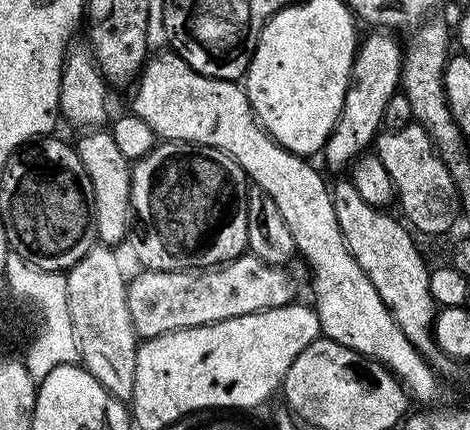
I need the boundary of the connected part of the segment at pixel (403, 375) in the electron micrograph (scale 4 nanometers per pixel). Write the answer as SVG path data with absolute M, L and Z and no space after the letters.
M164 51L158 56L153 54L146 59L141 75L135 81L137 93L133 96L132 115L143 118L143 122L147 122L147 126L151 126L153 133L162 141L202 144L226 152L245 171L245 175L256 187L271 194L275 206L279 206L279 214L283 214L283 222L287 222L287 230L291 230L291 238L295 242L299 256L309 263L309 268L313 271L311 304L321 323L321 336L339 342L369 360L379 361L401 381L401 385L414 401L435 399L439 377L429 363L421 357L419 350L415 350L415 346L407 342L407 334L399 330L383 298L379 298L379 290L371 286L371 278L363 274L363 266L359 266L359 262L355 262L355 258L349 252L343 234L339 230L339 222L335 218L330 185L328 183L325 185L324 178L308 164L310 161L306 157L289 152L269 136L257 120L251 102L248 101L248 94L240 83L207 78L191 70L191 66L187 66L187 62L183 62L183 58L179 58L176 52Z

